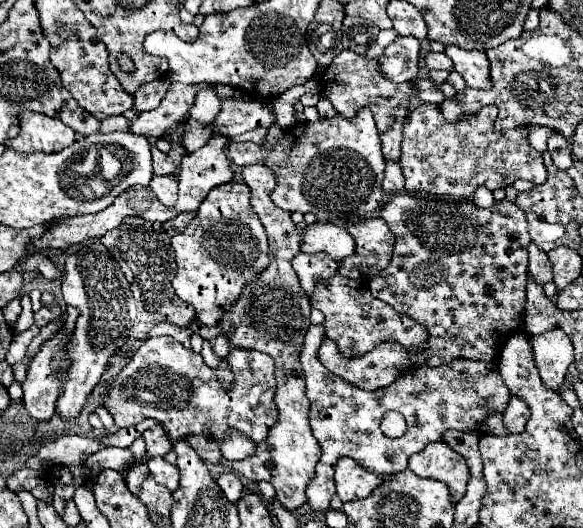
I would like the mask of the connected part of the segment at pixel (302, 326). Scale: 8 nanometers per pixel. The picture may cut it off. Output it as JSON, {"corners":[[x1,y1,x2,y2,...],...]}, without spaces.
{"corners":[[249,165,243,169,243,179,245,183,251,187,251,205,255,209,255,213,259,215,261,223,265,225,267,237,269,237,269,255,271,255,271,263,269,267,261,273,261,279,255,279,253,283,249,283,249,287,245,287,245,295,241,295,241,299,229,307,229,311,225,311,225,319,221,319,221,331,231,339,231,347,253,347,257,351,263,351,267,355,271,355,275,359,275,367,277,367,277,395,275,395,275,403,279,409,279,419,275,423,275,427,269,431,269,439,265,443,257,445,257,453,253,457,247,457,243,461,227,461,223,459,219,465,223,467,231,467,233,471,239,471,241,475,245,475,251,481,269,481,275,491,277,491,277,499,281,501,281,505,289,511,295,511,299,507,303,507,307,503,307,495,305,489,309,485,309,479,315,477,315,465,321,457,321,447,317,443,317,439,311,433,309,427,309,399,305,395,305,377,301,371,301,363,299,363,299,355,301,355,301,347,303,347,303,339,307,333,307,327,311,325,309,321,309,313,311,313,311,303,309,297,305,295,305,291,299,285,299,277,291,267,291,259,301,251,301,235,297,231,297,225,293,223,291,215,287,211,281,211,273,201,271,201,271,189,277,185,277,177,275,173,265,167,265,165]]}

